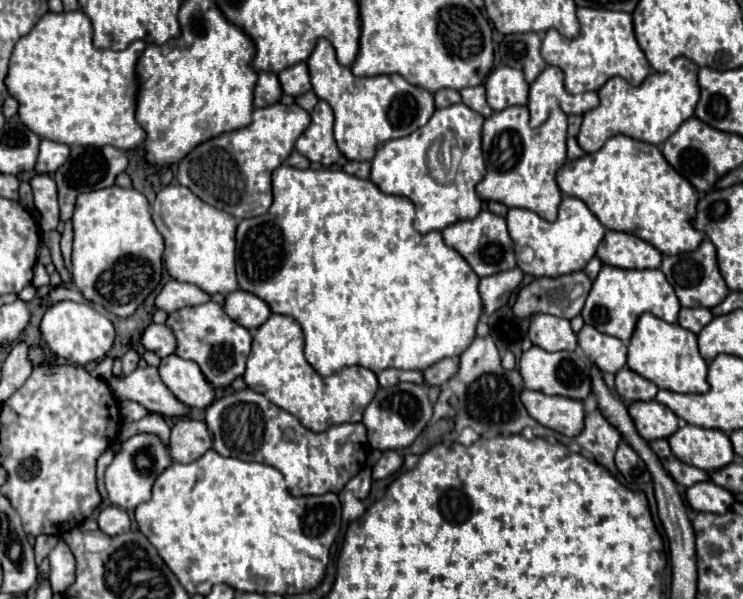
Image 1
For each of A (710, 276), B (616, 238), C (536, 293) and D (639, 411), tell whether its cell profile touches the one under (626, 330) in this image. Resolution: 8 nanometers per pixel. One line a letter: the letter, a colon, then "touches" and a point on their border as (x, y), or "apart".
A: touches (671, 286)
B: touches (629, 268)
C: touches (586, 296)
D: apart

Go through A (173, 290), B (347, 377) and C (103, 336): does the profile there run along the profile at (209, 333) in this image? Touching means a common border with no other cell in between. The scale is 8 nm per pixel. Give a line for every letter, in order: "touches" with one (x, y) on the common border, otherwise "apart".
A: touches (189, 305)
B: touches (249, 354)
C: apart

